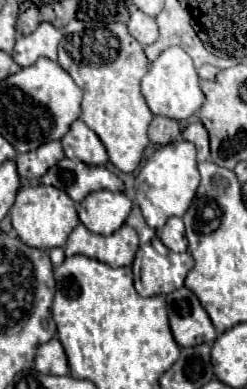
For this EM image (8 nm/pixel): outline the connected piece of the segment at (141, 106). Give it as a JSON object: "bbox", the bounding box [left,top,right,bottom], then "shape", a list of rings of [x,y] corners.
{"bbox":[59,19,153,173],"shape":[[[75,19],[63,27],[61,33],[59,65],[83,89],[79,119],[99,135],[109,153],[109,161],[119,171],[133,173],[149,145],[147,127],[153,119],[153,113],[139,91],[141,79],[149,67],[143,47],[129,35],[127,25],[123,23],[83,23]]]}

